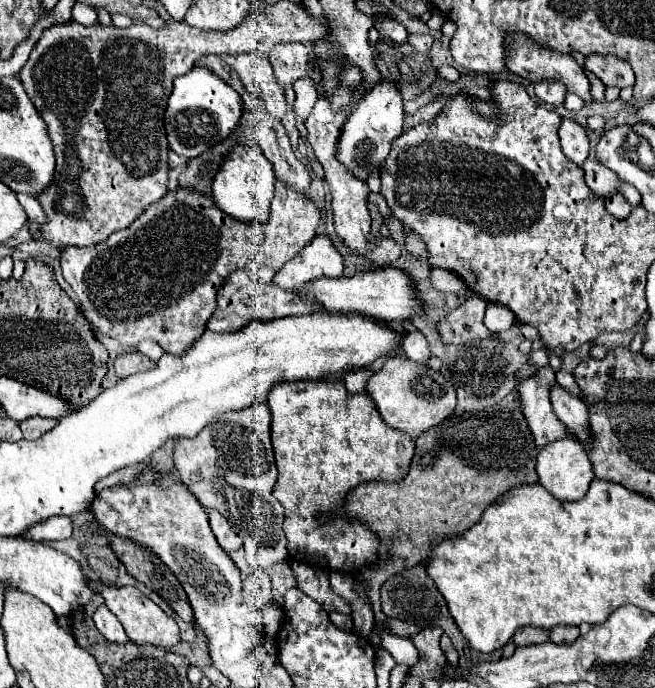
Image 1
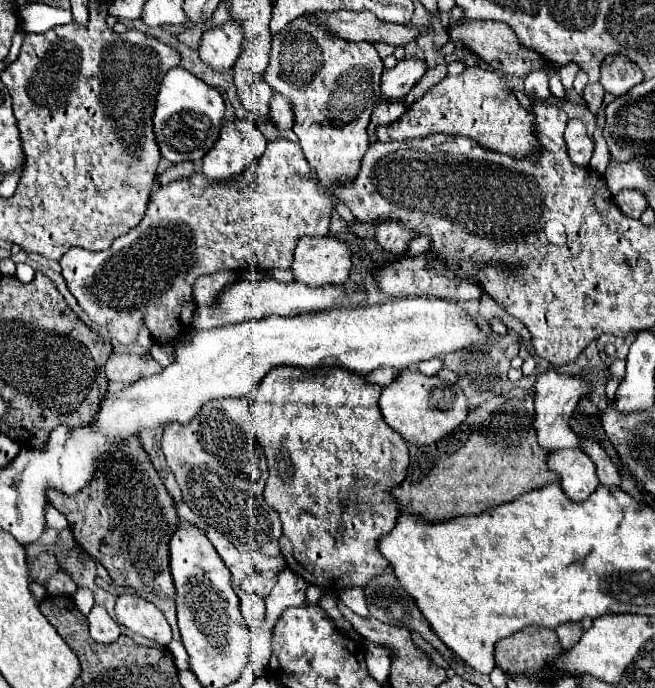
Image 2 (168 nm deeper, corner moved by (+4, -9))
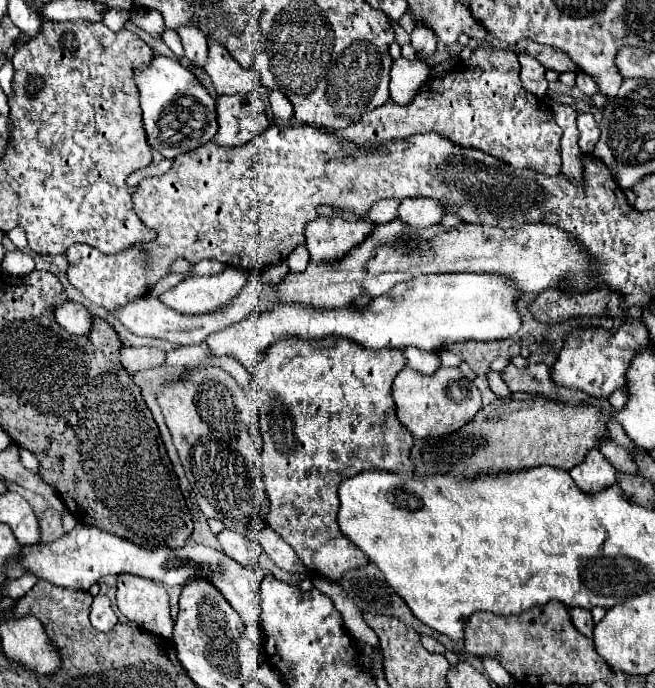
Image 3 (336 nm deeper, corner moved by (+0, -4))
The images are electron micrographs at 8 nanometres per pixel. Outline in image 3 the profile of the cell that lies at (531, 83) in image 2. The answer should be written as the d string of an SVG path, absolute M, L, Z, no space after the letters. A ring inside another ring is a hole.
M520 53L518 59L520 59L520 67L522 67L520 69L522 85L526 85L526 89L530 93L534 93L536 97L544 99L546 97L546 91L548 91L548 81L544 77L546 69L534 57L530 57L526 53Z

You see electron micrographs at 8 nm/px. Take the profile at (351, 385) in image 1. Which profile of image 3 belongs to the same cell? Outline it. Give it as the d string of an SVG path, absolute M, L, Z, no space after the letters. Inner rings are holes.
M406 347L408 365L420 373L432 375L440 367L440 353L438 351L422 351L418 347Z

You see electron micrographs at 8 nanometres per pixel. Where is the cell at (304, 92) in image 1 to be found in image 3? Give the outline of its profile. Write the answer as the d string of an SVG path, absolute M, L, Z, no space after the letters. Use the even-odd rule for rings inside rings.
M278 89L270 91L268 101L270 101L270 109L272 109L276 119L280 119L280 121L292 119L292 105L290 105L290 101L286 97L282 97L282 93L278 93Z

